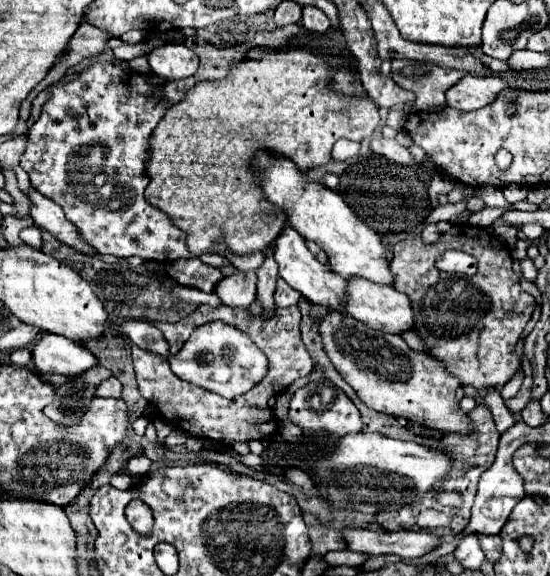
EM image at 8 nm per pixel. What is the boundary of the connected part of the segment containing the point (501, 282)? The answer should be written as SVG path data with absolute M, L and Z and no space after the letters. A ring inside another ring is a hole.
M452 225L446 233L440 235L440 239L438 239L436 243L424 243L420 235L412 237L412 239L406 239L406 241L400 241L400 243L394 247L394 259L392 259L392 263L390 263L390 269L392 269L392 273L396 275L396 279L394 279L394 289L406 293L406 295L412 299L414 321L416 321L414 331L416 331L416 333L424 339L424 343L432 349L430 355L436 357L436 359L440 359L452 375L460 377L462 385L472 385L472 387L476 387L478 391L484 391L484 389L488 389L488 387L500 389L500 387L504 387L504 385L514 377L514 373L520 369L520 359L518 359L518 355L516 355L516 343L518 343L520 333L524 331L524 325L530 321L530 317L532 317L532 313L534 313L534 297L528 295L526 291L522 291L522 287L520 287L520 277L518 277L518 275L514 273L514 269L512 269L510 251L508 251L508 247L506 247L502 241L498 241L498 239L496 239L494 235L490 235L486 229L478 229L478 227L472 227L472 225ZM448 249L464 249L464 251L468 251L472 257L476 257L476 259L478 259L478 273L476 273L474 277L466 277L466 275L450 275L450 273L438 271L434 263L436 263L438 255L442 255L442 253L448 251Z

